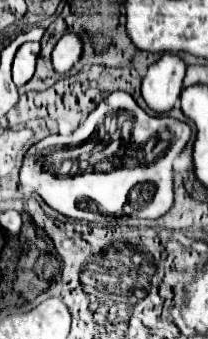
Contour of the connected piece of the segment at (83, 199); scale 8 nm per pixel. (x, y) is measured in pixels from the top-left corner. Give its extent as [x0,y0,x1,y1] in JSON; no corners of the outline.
[19,93,191,221]

